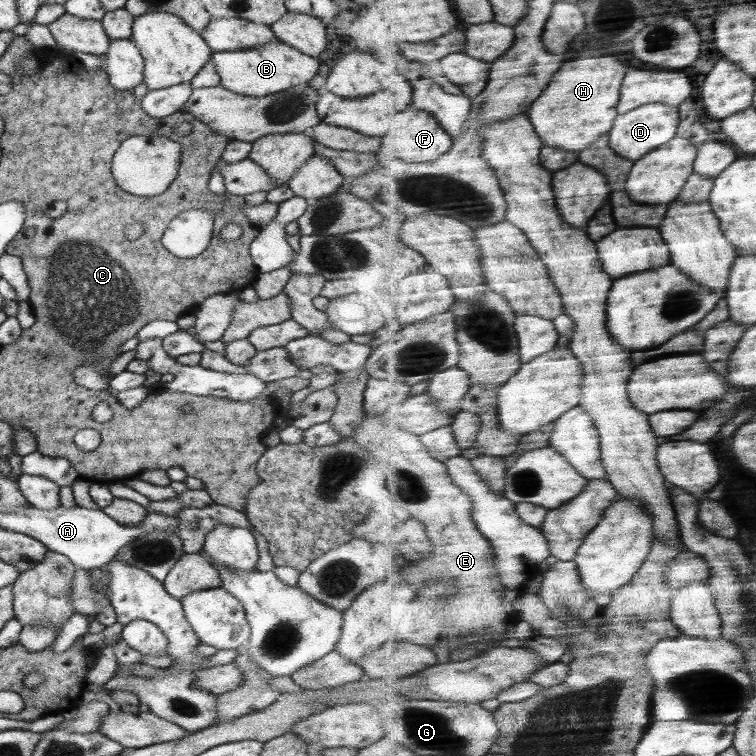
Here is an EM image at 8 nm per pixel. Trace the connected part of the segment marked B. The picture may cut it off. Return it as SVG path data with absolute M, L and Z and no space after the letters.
M280 40L249 49L214 51L211 54L211 61L221 78L220 85L236 94L256 98L308 83L316 76L320 66L313 56L304 54Z

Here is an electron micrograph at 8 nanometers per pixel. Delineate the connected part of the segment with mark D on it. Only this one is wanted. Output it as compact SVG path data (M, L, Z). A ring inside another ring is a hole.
M656 103L636 108L635 111L628 112L616 120L615 128L609 133L611 148L626 158L635 161L643 159L644 156L650 155L676 139L680 122L682 122L680 109L670 104Z

